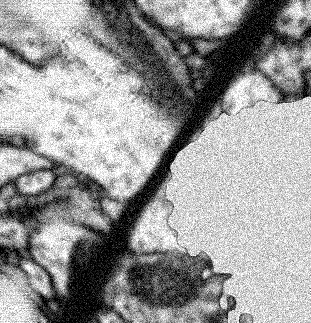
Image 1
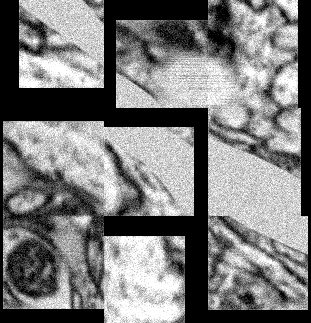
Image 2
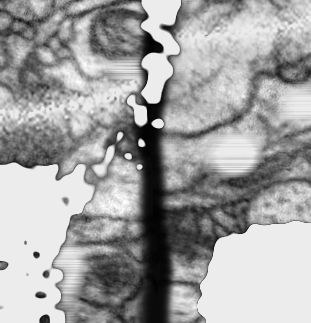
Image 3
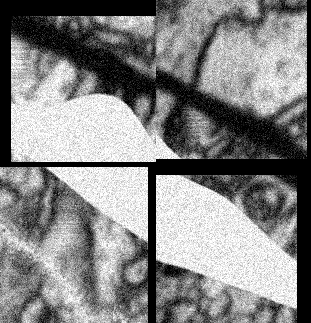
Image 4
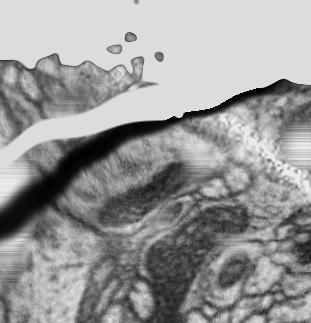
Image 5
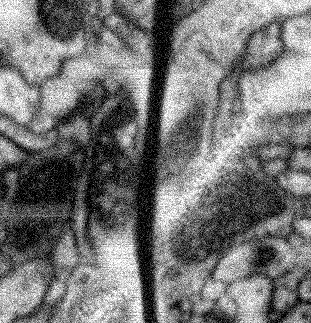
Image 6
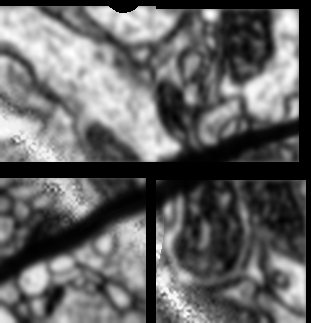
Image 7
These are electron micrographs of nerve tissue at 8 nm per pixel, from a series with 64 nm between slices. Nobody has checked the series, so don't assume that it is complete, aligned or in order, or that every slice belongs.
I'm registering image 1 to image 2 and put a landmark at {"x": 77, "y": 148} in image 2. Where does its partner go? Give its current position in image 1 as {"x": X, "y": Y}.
{"x": 86, "y": 132}

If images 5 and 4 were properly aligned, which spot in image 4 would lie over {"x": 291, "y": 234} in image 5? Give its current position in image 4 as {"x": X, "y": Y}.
{"x": 190, "y": 320}

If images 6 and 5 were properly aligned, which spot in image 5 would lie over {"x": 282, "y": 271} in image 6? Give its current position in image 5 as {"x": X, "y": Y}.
{"x": 238, "y": 298}

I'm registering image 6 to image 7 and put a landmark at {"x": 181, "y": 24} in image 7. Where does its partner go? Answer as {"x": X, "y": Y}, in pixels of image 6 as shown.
{"x": 127, "y": 15}

